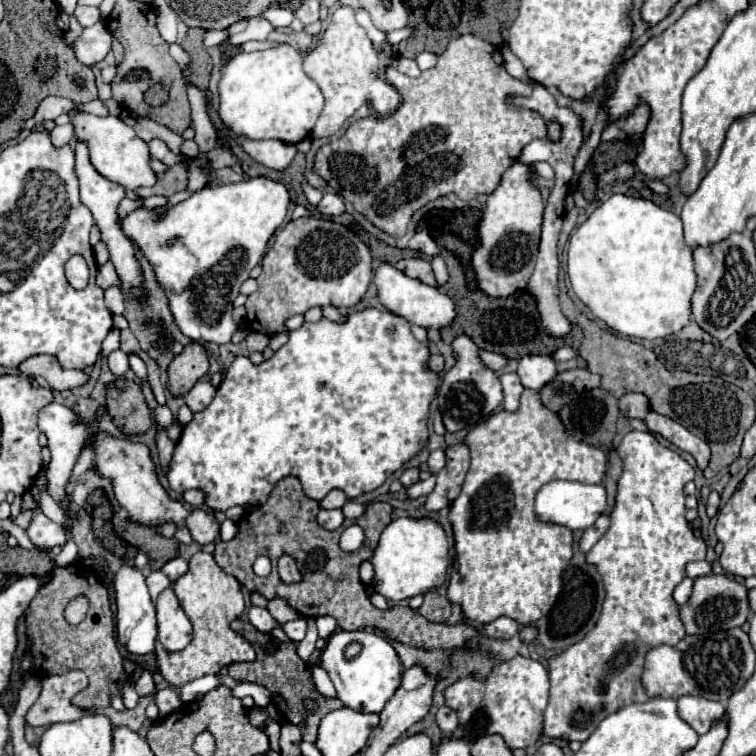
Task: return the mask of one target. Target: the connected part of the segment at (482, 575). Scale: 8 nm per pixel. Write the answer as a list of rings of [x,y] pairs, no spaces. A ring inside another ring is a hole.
[[[525,389],[517,411],[495,411],[487,421],[475,425],[465,445],[471,453],[471,467],[467,471],[463,489],[453,501],[449,521],[455,537],[455,557],[451,567],[451,579],[447,587],[447,599],[463,607],[467,619],[479,623],[491,623],[497,617],[511,617],[517,623],[535,623],[553,607],[561,591],[561,575],[571,561],[573,535],[567,527],[547,525],[537,521],[533,513],[535,493],[541,485],[555,479],[575,479],[581,483],[601,483],[605,477],[607,457],[601,449],[575,441],[563,427],[557,413],[549,411],[537,391]]]

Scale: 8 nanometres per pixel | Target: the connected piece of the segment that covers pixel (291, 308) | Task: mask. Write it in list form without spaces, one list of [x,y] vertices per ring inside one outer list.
[[[321,217],[289,221],[277,233],[261,267],[263,271],[255,279],[257,291],[245,301],[245,327],[269,337],[275,333],[289,333],[285,321],[311,307],[355,307],[373,279],[373,257],[369,247],[347,227]]]

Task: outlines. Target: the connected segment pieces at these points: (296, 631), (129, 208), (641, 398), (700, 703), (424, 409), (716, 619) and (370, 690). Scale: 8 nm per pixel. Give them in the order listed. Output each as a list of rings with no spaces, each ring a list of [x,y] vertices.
[[[305,619],[287,621],[287,623],[283,623],[283,631],[287,633],[287,637],[291,641],[301,641],[305,637],[305,631],[307,631],[307,621]]]
[[[123,199],[121,203],[119,203],[119,207],[117,207],[117,215],[119,215],[119,219],[125,219],[129,213],[133,213],[137,207],[141,205],[141,201],[131,201],[131,199]]]
[[[627,393],[619,399],[619,411],[629,419],[645,419],[649,413],[649,399],[641,393]]]
[[[681,697],[679,701],[679,715],[699,733],[707,733],[713,723],[725,713],[725,707],[717,701],[709,701],[703,697]]]
[[[369,307],[361,313],[349,315],[347,323],[343,323],[343,325],[333,323],[329,319],[321,319],[319,323],[303,323],[303,327],[299,327],[297,331],[291,331],[289,341],[271,359],[263,361],[261,365],[253,365],[249,361],[249,357],[237,357],[229,365],[227,375],[221,381],[221,387],[217,389],[217,395],[211,401],[211,405],[193,415],[191,423],[185,425],[185,437],[181,433],[181,437],[175,445],[173,459],[171,459],[171,465],[167,471],[169,487],[179,495],[187,489],[201,489],[207,495],[205,503],[213,511],[227,511],[229,507],[235,507],[235,505],[243,507],[247,503],[263,505],[267,501],[271,489],[275,487],[275,483],[287,475],[297,477],[301,481],[305,493],[315,501],[321,501],[331,489],[343,489],[345,495],[349,495],[349,499],[355,499],[367,491],[381,487],[391,475],[395,475],[405,463],[409,463],[427,441],[429,407],[431,407],[431,401],[433,401],[437,385],[439,385],[437,373],[431,373],[425,369],[427,357],[429,357],[429,349],[413,337],[409,323],[405,319],[389,313],[387,309],[381,311],[381,309]]]
[[[703,575],[693,581],[693,593],[689,601],[679,607],[681,623],[685,625],[687,635],[703,635],[715,629],[735,629],[741,627],[751,615],[749,599],[747,599],[747,587],[735,579],[729,579],[725,575]]]
[[[335,631],[321,653],[321,667],[329,673],[337,699],[359,713],[379,713],[401,683],[401,661],[393,645],[373,631]]]

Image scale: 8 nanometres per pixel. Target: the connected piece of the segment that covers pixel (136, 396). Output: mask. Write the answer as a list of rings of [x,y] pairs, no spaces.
[[[115,379],[107,387],[107,413],[125,435],[141,435],[153,427],[141,387],[131,379]]]

